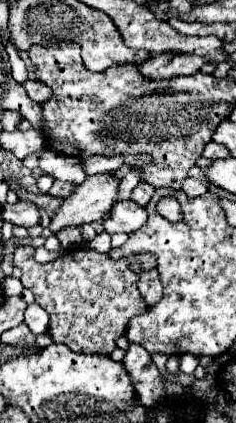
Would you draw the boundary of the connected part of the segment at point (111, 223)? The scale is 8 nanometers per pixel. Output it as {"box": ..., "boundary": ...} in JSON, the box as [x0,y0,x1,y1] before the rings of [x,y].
{"box":[105,201,147,233],"boundary":[[[119,201],[113,209],[109,219],[105,219],[107,233],[133,233],[147,223],[147,207],[137,205],[135,201]]]}

